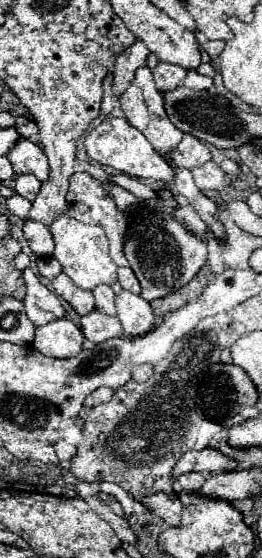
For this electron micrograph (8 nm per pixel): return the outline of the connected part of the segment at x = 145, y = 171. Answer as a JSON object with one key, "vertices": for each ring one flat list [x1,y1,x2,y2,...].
{"vertices":[[112,117,112,119,102,121,100,125,96,125,86,135,84,147,86,147,88,157,92,161,96,161,98,165,108,165,114,171,132,175,136,179,156,179,156,181,172,183,174,169,170,167,170,163,164,157,160,157,154,151,154,147,148,143,148,139,136,127,132,127,124,117]]}

